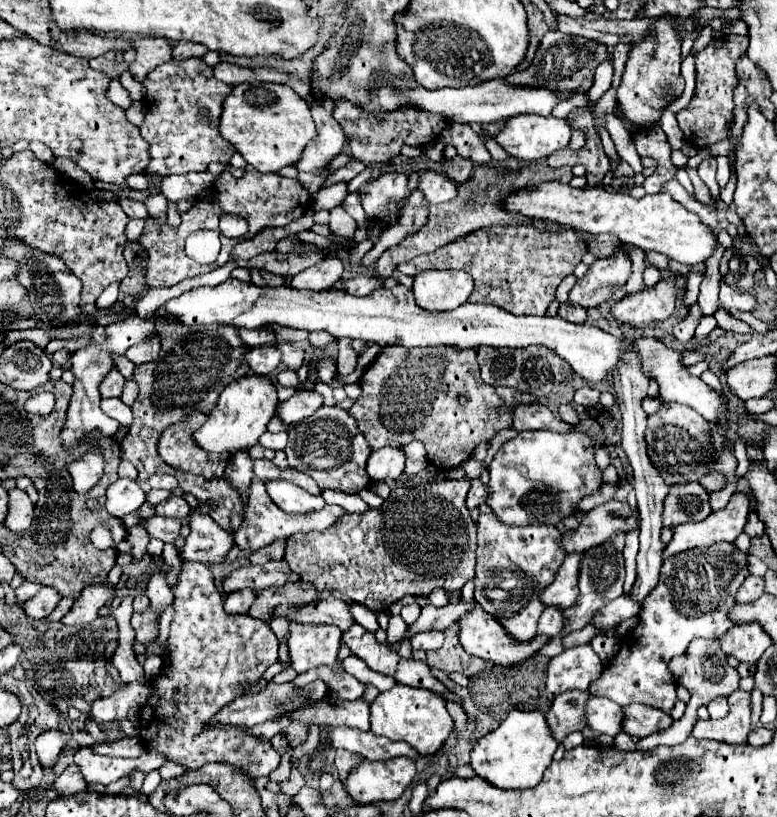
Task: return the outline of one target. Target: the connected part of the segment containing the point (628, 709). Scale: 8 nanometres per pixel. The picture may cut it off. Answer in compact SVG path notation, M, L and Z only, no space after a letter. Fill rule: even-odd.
M630 703L624 707L624 721L622 731L630 737L646 737L650 733L662 731L672 725L672 717L664 711L658 711L654 707Z

